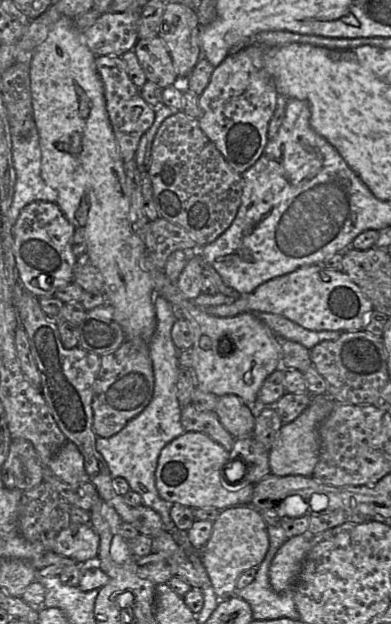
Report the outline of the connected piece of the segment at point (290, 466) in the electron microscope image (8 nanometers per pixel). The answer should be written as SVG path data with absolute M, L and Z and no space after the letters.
M328 394L312 395L308 407L292 422L283 424L269 452L271 473L277 476L302 475L310 477L319 459L320 443L318 426L335 405Z

